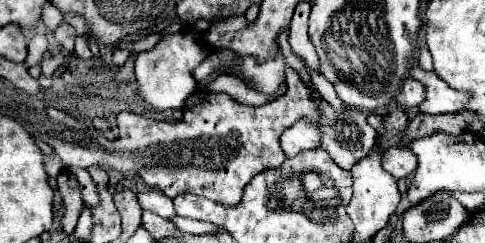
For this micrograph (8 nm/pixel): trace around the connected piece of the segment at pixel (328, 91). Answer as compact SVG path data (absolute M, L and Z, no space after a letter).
M309 69L309 75L311 75L311 79L313 79L313 83L315 83L317 91L321 93L321 97L325 97L331 105L335 105L335 109L337 109L337 111L343 111L345 107L343 107L341 99L337 97L337 93L335 93L333 85L331 85L331 83L321 75L321 73L315 73L315 71L311 71L311 69Z

